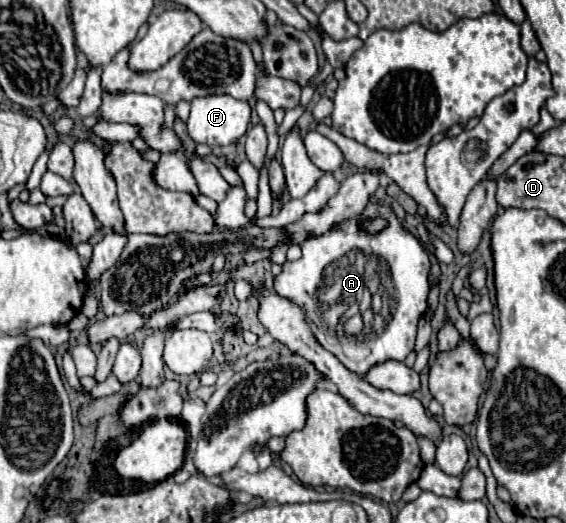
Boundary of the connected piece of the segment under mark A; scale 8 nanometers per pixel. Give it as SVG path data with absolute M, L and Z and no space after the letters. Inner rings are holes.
M370 203L360 217L352 217L340 223L336 231L302 243L302 257L298 261L286 261L282 267L282 273L274 279L274 291L282 297L290 297L290 301L306 313L306 321L318 343L334 353L350 371L364 375L374 365L388 359L404 361L414 349L416 325L426 311L426 297L430 291L430 257L424 245L402 227L388 205ZM374 217L386 217L388 227L370 237L358 229L358 221Z

